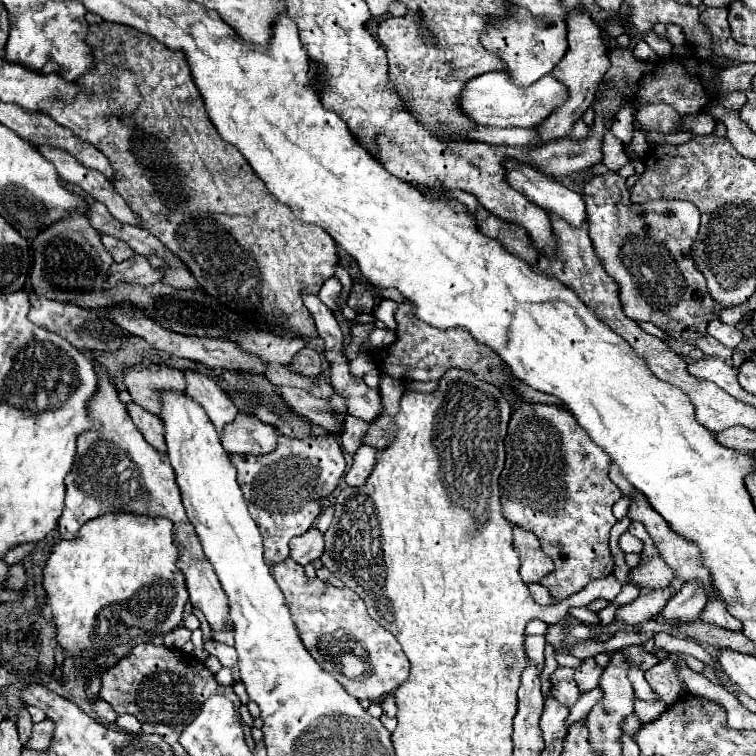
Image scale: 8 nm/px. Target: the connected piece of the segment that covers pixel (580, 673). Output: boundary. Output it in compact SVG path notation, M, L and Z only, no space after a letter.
M584 658L582 664L574 670L574 678L576 678L576 684L578 684L580 694L596 688L602 672L604 672L604 668L600 668L600 666L594 662L594 658Z

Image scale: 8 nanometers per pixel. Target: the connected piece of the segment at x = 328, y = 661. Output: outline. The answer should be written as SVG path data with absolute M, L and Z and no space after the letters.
M284 560L270 568L286 598L294 626L312 658L358 700L378 700L400 686L410 672L408 658L392 632L384 630L366 612L364 602L350 588L334 588L314 578L308 580L304 568L294 560Z

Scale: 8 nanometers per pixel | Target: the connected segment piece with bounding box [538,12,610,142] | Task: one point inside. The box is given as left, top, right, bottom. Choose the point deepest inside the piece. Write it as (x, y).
(584, 65)

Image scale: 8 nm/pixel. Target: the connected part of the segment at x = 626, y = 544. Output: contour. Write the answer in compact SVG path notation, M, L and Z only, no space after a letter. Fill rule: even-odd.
M624 532L624 534L620 536L620 550L622 550L624 554L628 554L628 552L642 552L642 548L644 548L642 540L636 538L636 536L632 536L630 532Z

